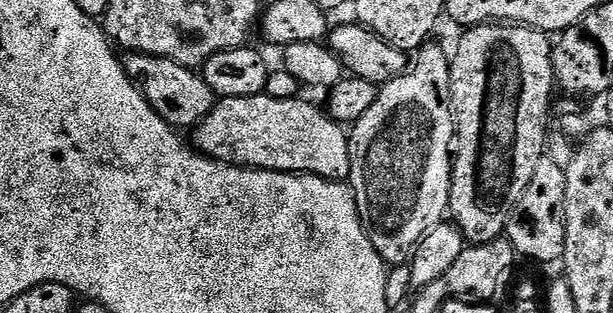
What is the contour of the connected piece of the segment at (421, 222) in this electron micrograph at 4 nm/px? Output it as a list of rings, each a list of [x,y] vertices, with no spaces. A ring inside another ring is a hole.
[[[435,41],[420,47],[402,75],[379,87],[379,96],[373,105],[369,105],[369,113],[353,124],[349,138],[349,186],[355,194],[361,225],[369,241],[373,241],[373,249],[377,249],[388,268],[410,264],[420,241],[437,224],[444,222],[451,206],[451,173],[453,148],[457,143],[457,124],[455,108],[451,105],[451,59],[448,52],[446,55]]]

